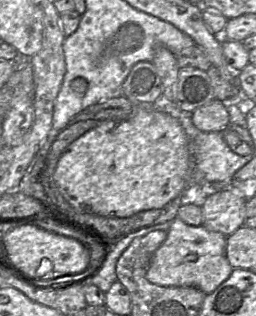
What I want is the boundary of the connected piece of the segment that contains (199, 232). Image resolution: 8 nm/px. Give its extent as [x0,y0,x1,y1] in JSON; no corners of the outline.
[146,217,232,294]

